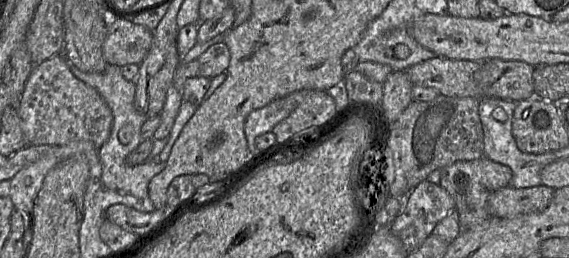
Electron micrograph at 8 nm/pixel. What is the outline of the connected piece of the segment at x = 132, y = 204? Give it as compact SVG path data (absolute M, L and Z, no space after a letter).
M69 64L69 68L79 80L99 92L113 114L110 137L98 148L102 176L101 185L94 195L94 203L102 211L106 211L112 205L123 204L140 212L153 212L156 209L148 195L148 184L164 169L165 162L159 164L144 162L136 166L129 166L125 161L126 157L143 141L140 131L148 119L148 116L138 111L134 105L135 82L125 79L120 66L116 65L108 64L102 72L82 72L73 64Z

